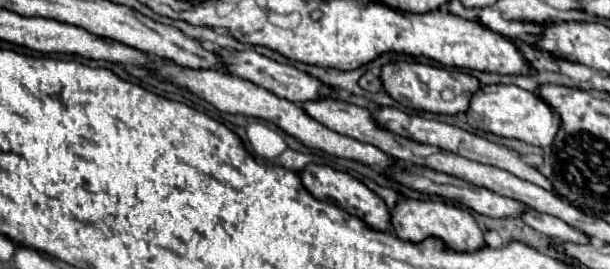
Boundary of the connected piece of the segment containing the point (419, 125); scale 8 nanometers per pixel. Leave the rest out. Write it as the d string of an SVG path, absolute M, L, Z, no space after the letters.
M380 108L376 114L374 114L376 122L400 136L406 136L410 140L416 140L416 142L422 142L422 144L432 144L432 146L438 146L438 148L444 148L448 152L454 152L458 156L464 156L468 160L474 160L474 162L480 162L480 164L488 164L488 166L496 166L496 168L502 168L514 176L518 176L520 180L526 180L526 182L532 182L552 194L556 194L556 188L552 184L552 180L548 180L536 166L524 162L512 148L508 146L502 146L502 144L496 144L496 142L490 142L482 136L476 136L468 130L462 130L458 126L452 126L452 124L444 124L444 122L436 122L436 120L426 120L426 118L420 118L420 116L410 116L402 110L396 110L396 108Z

